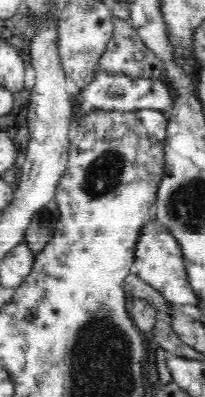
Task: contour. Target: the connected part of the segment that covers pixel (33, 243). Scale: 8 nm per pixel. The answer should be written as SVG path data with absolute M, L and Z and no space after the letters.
M55 201L44 205L44 208L41 208L32 217L23 243L30 248L33 254L37 255L42 252L52 242L58 219L59 210Z

